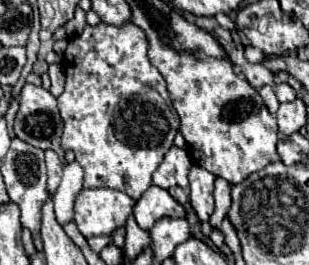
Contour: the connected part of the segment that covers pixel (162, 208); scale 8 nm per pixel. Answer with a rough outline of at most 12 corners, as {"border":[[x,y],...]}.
{"border":[[152,184],[134,206],[140,228],[164,216],[186,218],[168,190]]}

